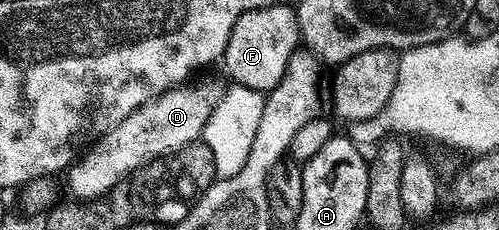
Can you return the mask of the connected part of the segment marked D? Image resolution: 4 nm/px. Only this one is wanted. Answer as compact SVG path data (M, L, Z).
M199 80L196 84L191 83L184 82L169 89L168 92L162 92L150 102L142 104L140 108L133 110L133 114L129 114L129 118L120 122L113 131L107 133L106 136L99 137L94 144L90 145L82 153L81 159L66 169L65 176L71 186L70 195L77 200L98 200L110 193L118 180L142 167L147 161L166 156L168 152L175 152L179 148L194 145L202 137L205 122L209 122L209 114L213 114L217 102L221 102L225 88L215 80Z

